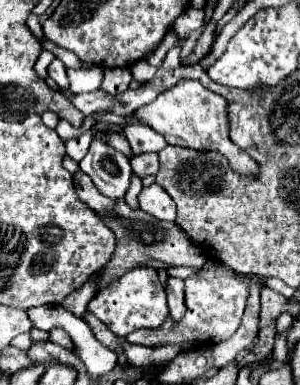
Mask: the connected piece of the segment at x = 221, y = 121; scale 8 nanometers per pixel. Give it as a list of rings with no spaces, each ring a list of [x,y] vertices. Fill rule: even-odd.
[[[182,79],[182,83],[174,85],[172,89],[162,91],[152,103],[142,105],[130,117],[104,113],[98,121],[110,123],[110,125],[118,125],[118,127],[126,127],[130,123],[142,123],[142,125],[152,127],[160,135],[164,135],[168,145],[190,147],[190,149],[196,149],[196,151],[220,151],[222,155],[228,157],[228,161],[234,167],[234,171],[238,171],[242,175],[258,171],[258,165],[250,157],[246,157],[246,153],[238,151],[238,147],[234,147],[234,143],[230,143],[226,101],[222,101],[222,97],[218,97],[216,93],[208,91],[198,81]]]

